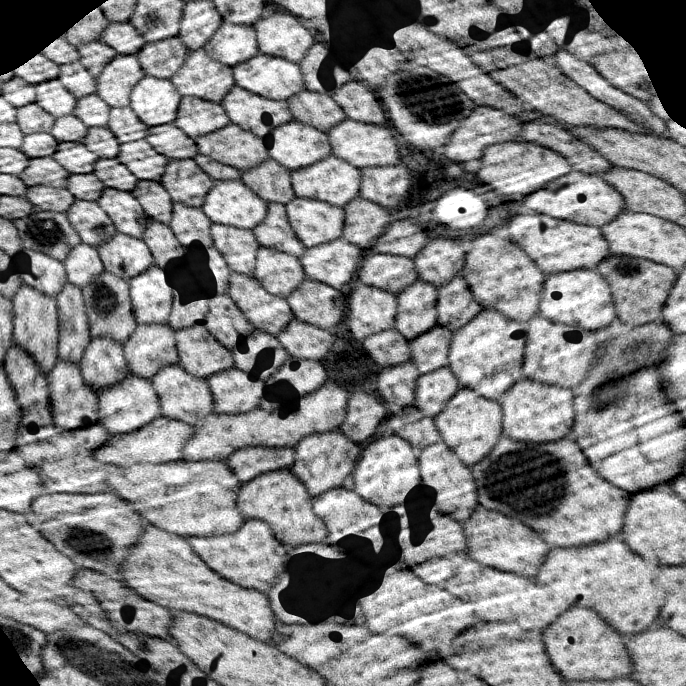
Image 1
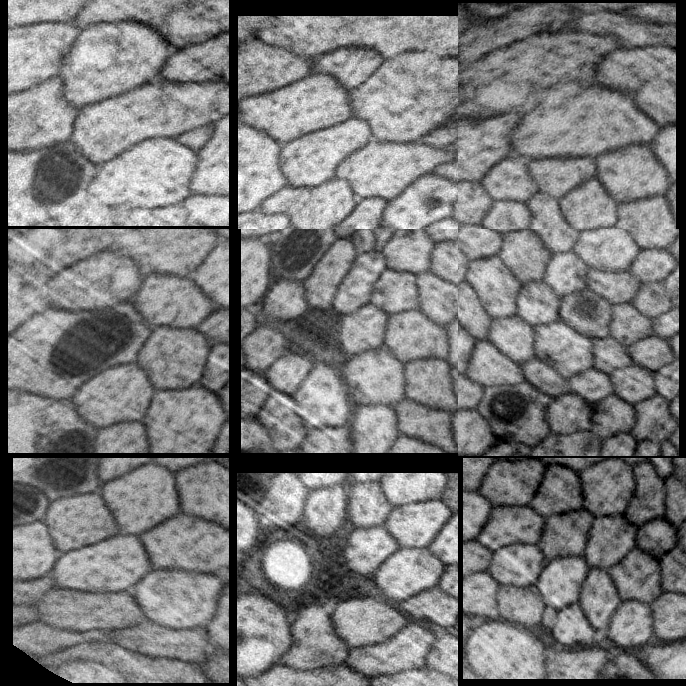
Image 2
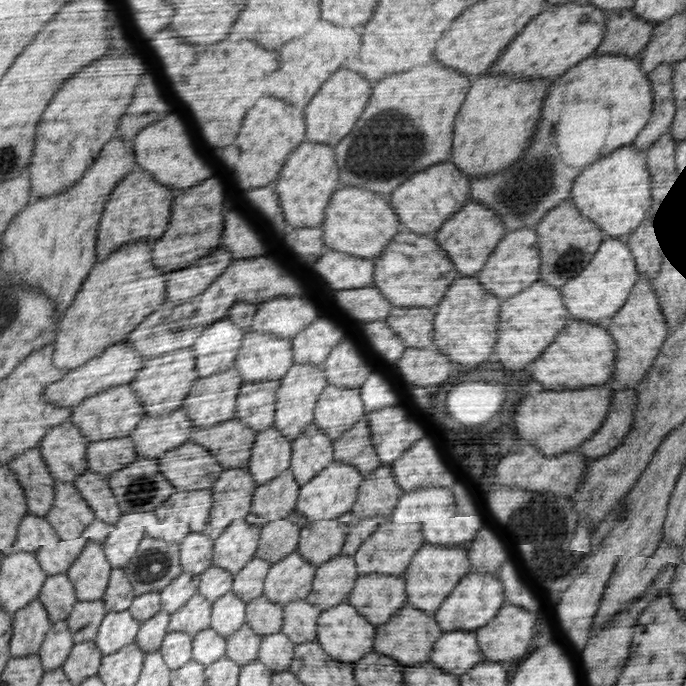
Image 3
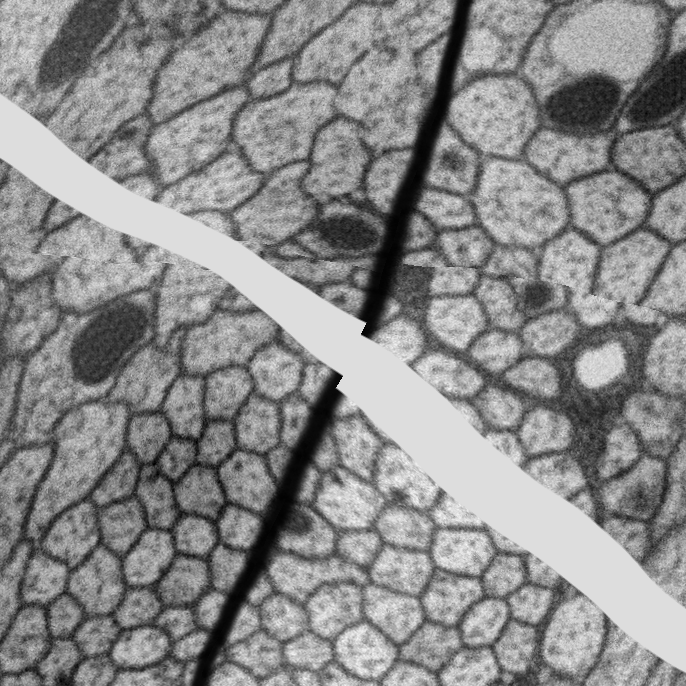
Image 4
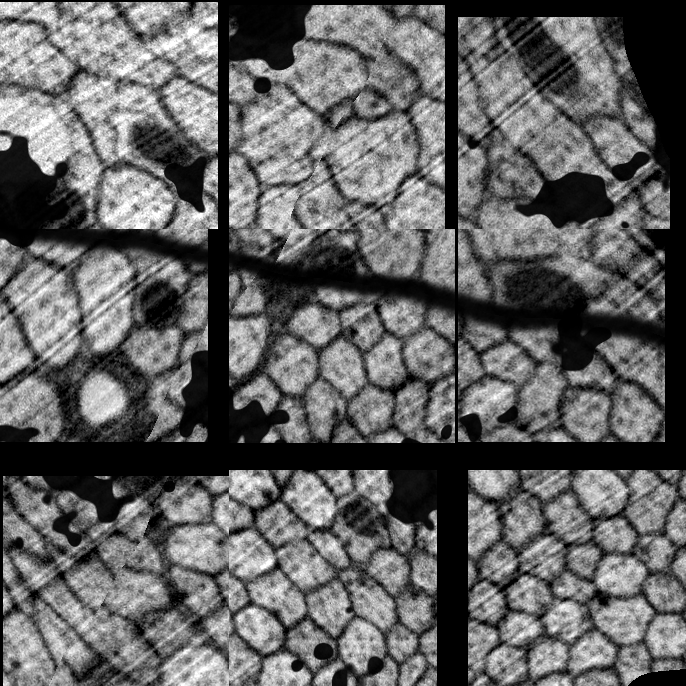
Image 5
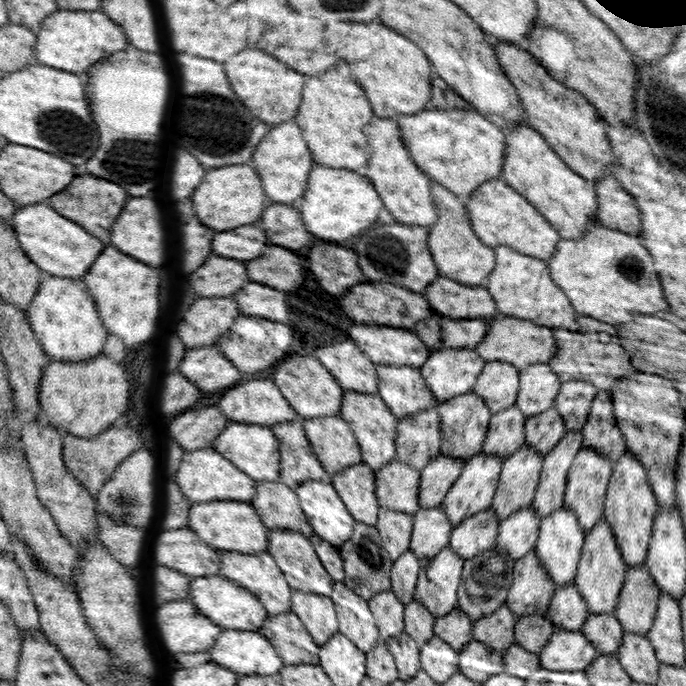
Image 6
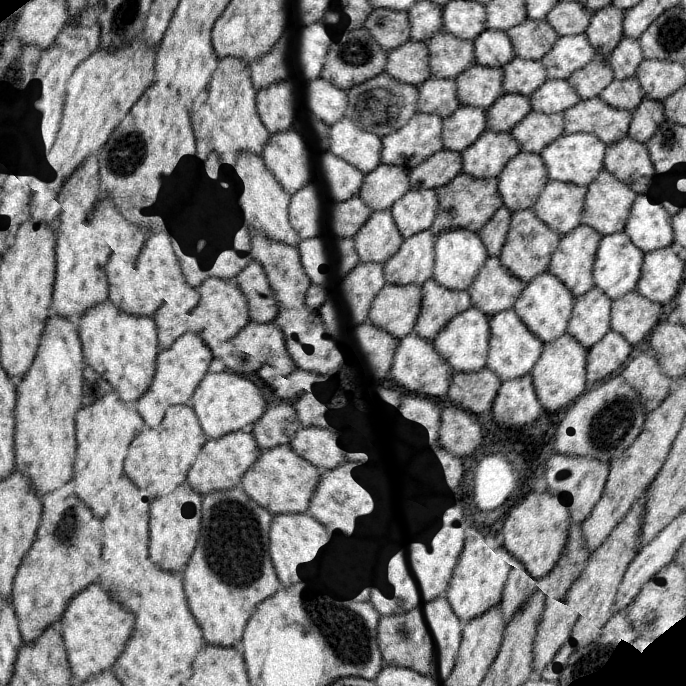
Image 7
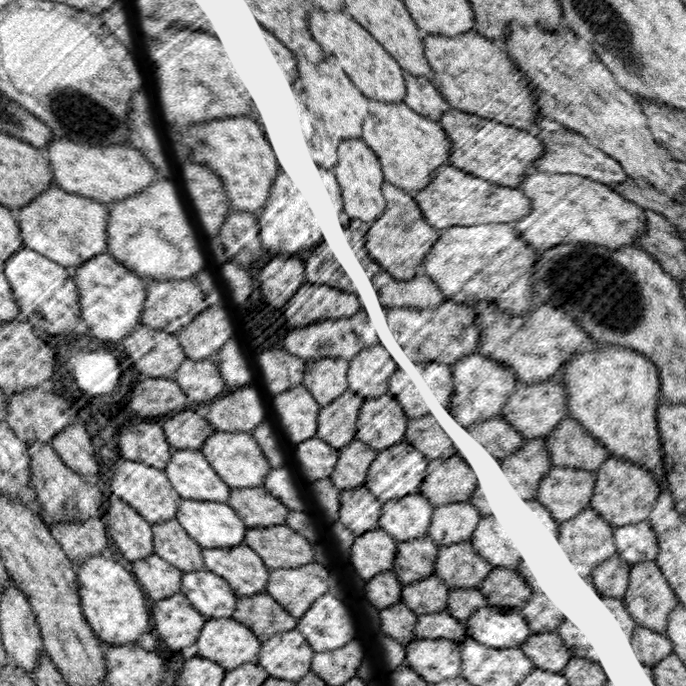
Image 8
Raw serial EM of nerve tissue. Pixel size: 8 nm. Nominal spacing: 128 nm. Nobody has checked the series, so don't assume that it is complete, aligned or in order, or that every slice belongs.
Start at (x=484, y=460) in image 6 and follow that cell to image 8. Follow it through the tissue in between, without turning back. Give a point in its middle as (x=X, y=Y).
(x=396, y=472)

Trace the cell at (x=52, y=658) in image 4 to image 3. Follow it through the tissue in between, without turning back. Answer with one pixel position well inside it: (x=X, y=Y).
(x=59, y=644)

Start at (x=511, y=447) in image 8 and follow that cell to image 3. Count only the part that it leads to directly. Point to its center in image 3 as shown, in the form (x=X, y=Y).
(x=107, y=457)

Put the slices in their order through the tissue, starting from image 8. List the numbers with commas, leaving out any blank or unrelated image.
8, 4, 5, 2, 6, 7, 1, 3

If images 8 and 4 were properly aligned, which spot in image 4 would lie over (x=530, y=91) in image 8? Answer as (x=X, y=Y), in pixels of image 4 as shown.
(x=182, y=69)

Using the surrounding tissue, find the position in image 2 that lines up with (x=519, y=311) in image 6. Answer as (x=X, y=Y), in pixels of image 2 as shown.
(x=408, y=177)

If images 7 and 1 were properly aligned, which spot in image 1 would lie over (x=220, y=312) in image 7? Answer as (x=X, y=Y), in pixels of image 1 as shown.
(x=288, y=495)

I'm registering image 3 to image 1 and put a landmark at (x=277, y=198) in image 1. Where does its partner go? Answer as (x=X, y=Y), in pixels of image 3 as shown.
(x=385, y=470)

